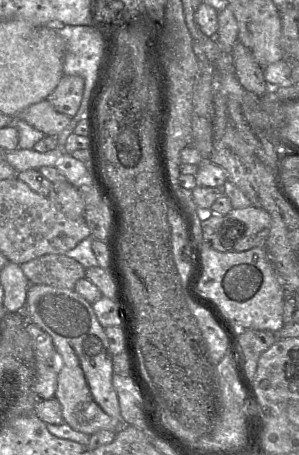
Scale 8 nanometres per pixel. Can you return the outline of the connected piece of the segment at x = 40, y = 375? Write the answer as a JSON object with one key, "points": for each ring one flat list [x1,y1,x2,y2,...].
{"points":[[32,322,26,324,26,329,33,341,36,362,33,390,40,399,55,398,61,356,57,353,52,337,47,332]]}

